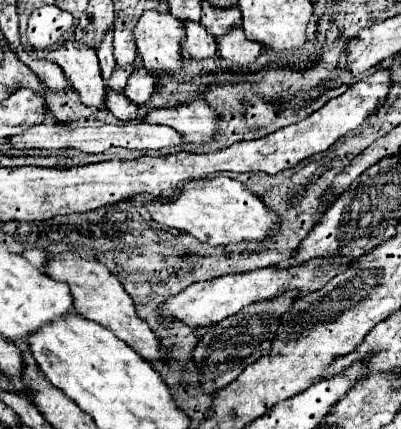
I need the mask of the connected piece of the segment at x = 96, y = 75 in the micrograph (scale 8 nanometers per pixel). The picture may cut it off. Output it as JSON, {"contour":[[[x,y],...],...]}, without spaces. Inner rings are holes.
{"contour":[[[70,39],[62,47],[48,51],[46,59],[64,69],[70,85],[78,91],[84,105],[98,107],[100,111],[106,109],[106,83],[102,79],[94,49]]]}

